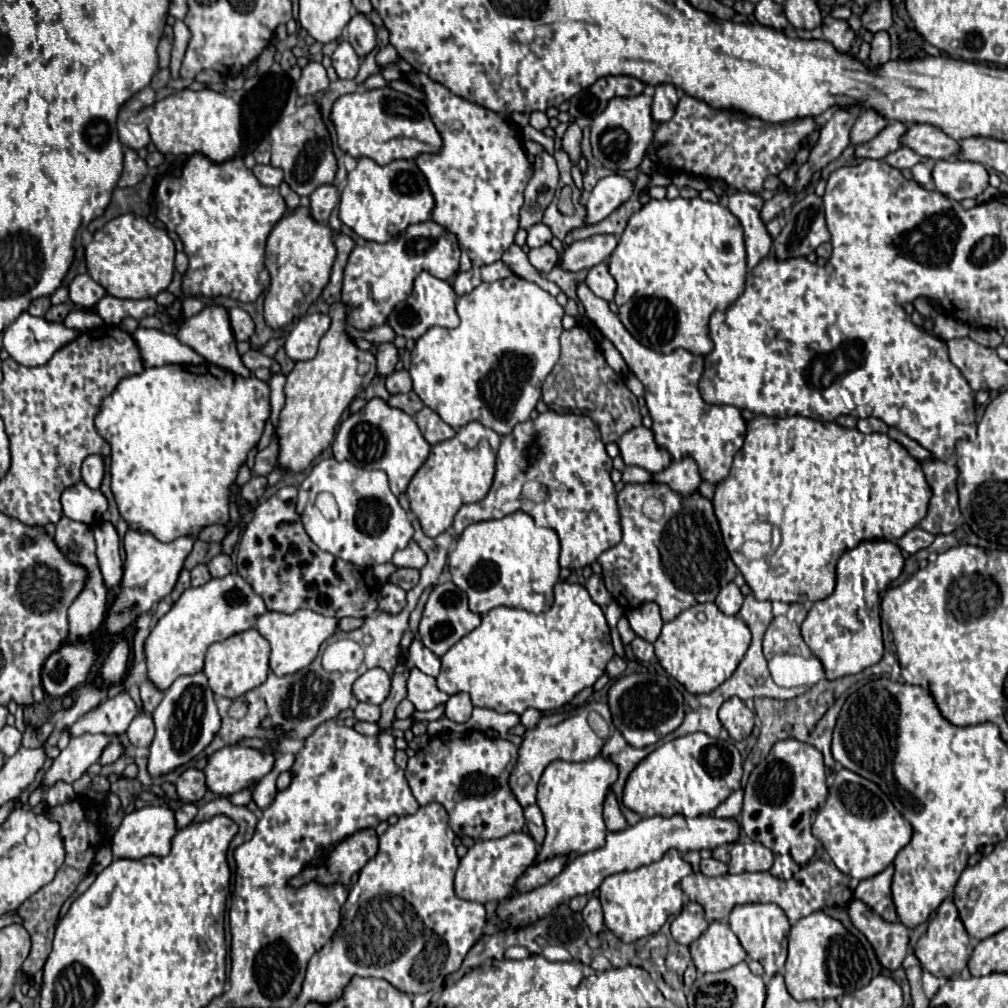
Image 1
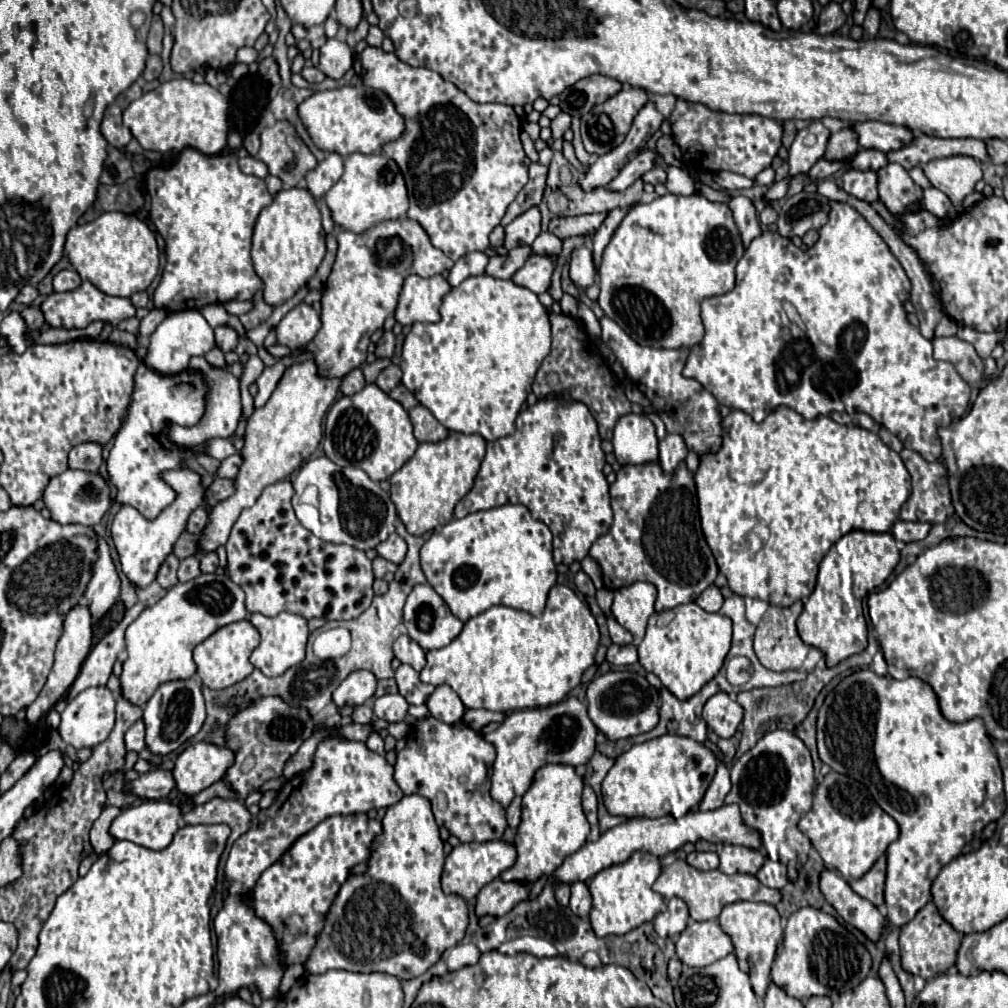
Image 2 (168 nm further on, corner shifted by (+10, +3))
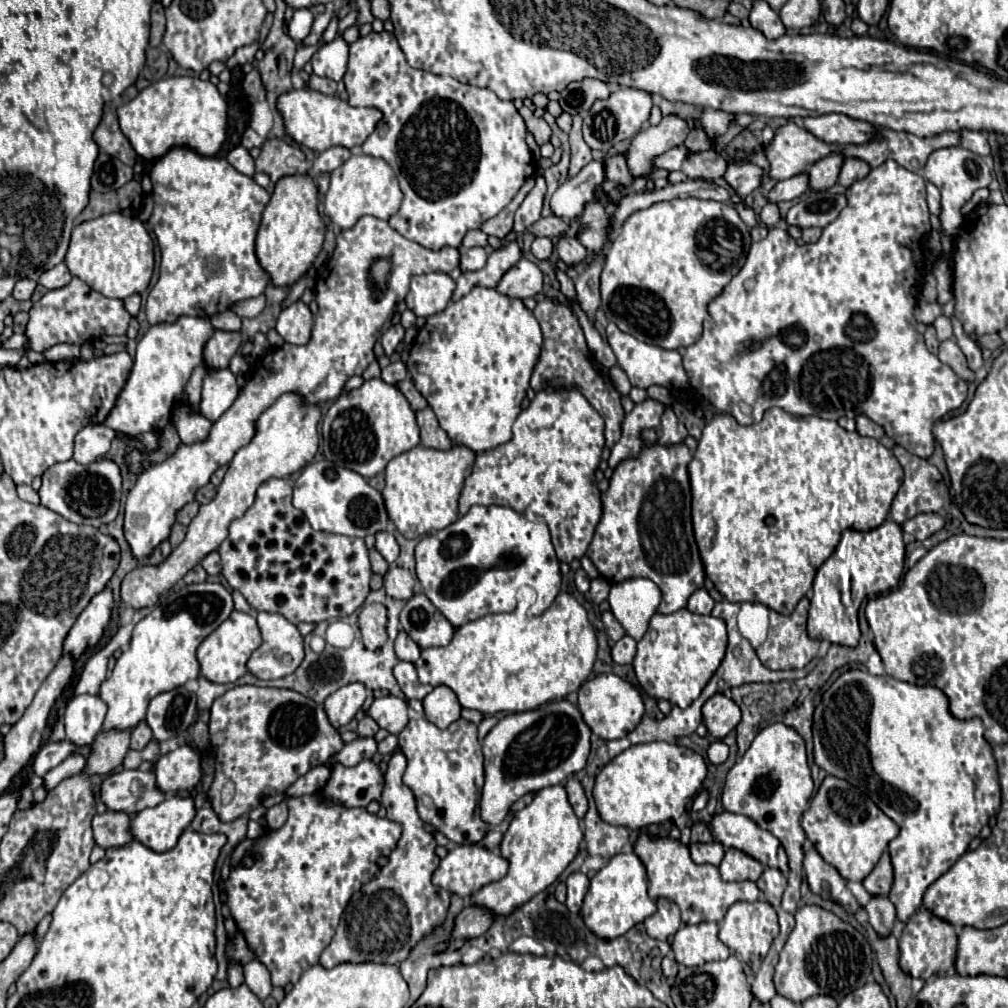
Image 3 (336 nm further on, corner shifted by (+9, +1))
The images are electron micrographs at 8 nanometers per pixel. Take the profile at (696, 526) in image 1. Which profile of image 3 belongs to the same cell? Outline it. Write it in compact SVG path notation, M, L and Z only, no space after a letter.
M651 445L651 447L645 447L639 457L633 457L633 459L625 459L621 461L615 471L613 471L613 477L609 481L609 489L601 495L603 499L603 517L595 529L595 537L587 549L587 557L595 563L599 575L615 585L615 583L621 583L625 579L633 579L633 577L647 577L651 579L653 583L657 583L657 587L661 589L663 597L661 597L661 605L659 605L659 613L675 613L677 609L683 609L689 601L689 597L703 587L705 583L705 567L703 567L703 561L701 561L701 555L699 555L699 547L697 547L697 541L695 541L695 535L693 535L693 523L691 523L691 481L689 481L689 461L691 461L691 453L685 445L675 445L675 447L661 447L661 445Z

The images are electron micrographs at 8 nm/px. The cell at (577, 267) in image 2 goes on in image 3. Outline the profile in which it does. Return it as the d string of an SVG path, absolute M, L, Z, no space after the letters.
M561 237L555 245L559 257L567 265L583 265L589 257L587 247L583 247L575 237Z

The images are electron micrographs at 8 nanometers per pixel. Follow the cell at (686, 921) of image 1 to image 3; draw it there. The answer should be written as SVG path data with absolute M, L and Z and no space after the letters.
M657 899L657 913L647 917L643 921L643 925L653 939L669 941L679 931L679 927L683 925L679 907L669 899Z

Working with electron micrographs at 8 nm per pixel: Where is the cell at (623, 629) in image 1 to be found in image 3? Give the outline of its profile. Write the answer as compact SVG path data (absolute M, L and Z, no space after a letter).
M603 577L593 579L593 581L591 581L591 589L589 589L589 597L591 597L591 601L593 601L593 603L601 603L601 601L605 601L607 595L609 595L609 589L611 589L611 585L609 585Z

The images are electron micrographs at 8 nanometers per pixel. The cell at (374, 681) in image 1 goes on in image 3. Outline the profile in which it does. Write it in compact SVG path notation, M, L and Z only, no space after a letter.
M349 683L325 699L325 713L335 729L347 725L363 707L367 687L363 683Z

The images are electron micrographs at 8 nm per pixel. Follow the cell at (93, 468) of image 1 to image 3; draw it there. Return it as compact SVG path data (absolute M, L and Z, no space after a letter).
M87 425L75 437L73 459L81 465L89 465L89 463L101 459L111 449L113 439L117 439L119 435L121 435L119 431L105 427L105 425Z

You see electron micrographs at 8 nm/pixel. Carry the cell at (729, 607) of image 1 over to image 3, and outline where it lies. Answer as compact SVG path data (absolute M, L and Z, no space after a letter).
M697 589L687 603L687 609L699 615L711 615L711 609L715 607L715 601L711 599L711 595L707 593L707 589Z

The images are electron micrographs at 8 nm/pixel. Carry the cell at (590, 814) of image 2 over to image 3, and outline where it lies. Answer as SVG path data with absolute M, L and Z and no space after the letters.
M569 779L569 781L565 783L565 789L567 789L567 795L569 795L569 803L573 805L577 817L583 819L585 813L587 813L587 809L589 809L589 803L587 803L587 797L585 797L583 787L579 785L577 779Z

